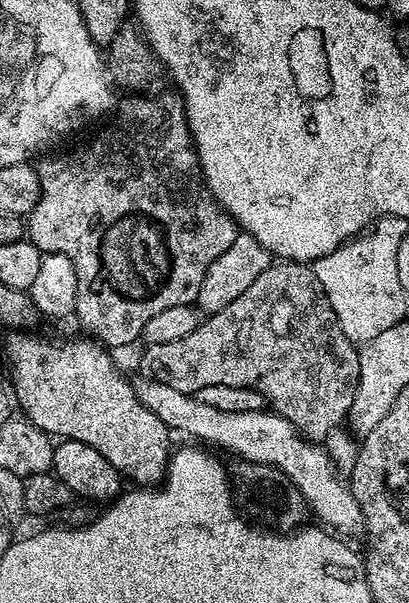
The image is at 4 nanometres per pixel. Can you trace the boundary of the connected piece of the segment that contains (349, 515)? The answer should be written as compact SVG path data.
M150 377L140 378L136 382L137 397L146 407L153 409L161 421L172 432L192 435L192 440L203 441L225 447L239 459L248 459L250 463L264 463L275 467L292 483L307 500L310 514L320 519L324 528L334 529L340 536L355 535L364 530L363 514L349 490L348 484L341 478L333 461L327 456L327 450L318 442L306 439L285 417L270 409L250 411L249 413L224 413L221 409L212 409L205 405L198 394L178 391L173 385L165 385Z

